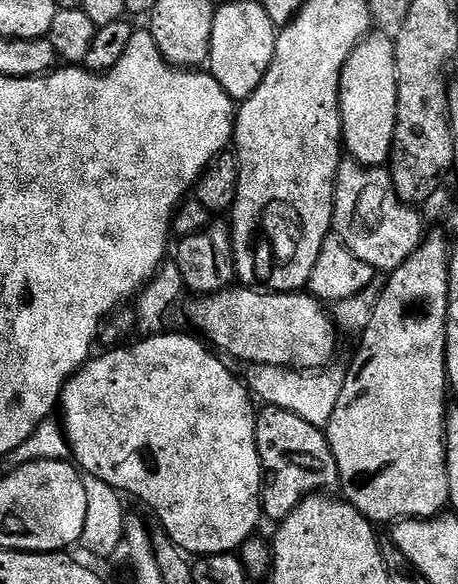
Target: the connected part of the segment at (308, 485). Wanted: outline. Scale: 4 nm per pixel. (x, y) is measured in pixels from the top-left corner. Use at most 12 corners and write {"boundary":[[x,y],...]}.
{"boundary":[[273,405],[258,446],[267,520],[339,482],[327,432]]}

